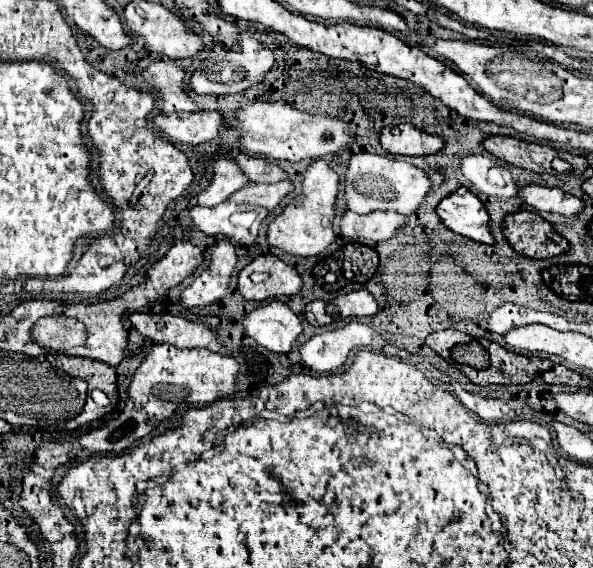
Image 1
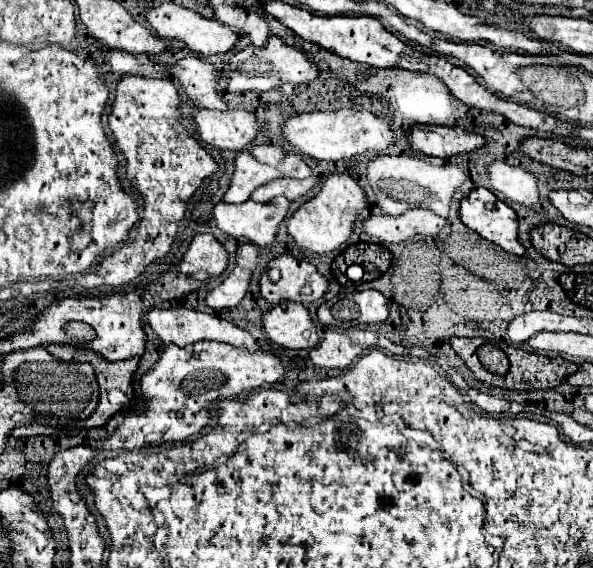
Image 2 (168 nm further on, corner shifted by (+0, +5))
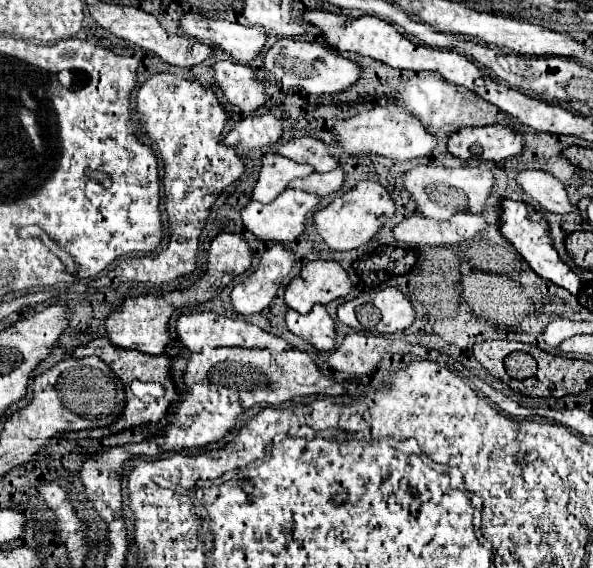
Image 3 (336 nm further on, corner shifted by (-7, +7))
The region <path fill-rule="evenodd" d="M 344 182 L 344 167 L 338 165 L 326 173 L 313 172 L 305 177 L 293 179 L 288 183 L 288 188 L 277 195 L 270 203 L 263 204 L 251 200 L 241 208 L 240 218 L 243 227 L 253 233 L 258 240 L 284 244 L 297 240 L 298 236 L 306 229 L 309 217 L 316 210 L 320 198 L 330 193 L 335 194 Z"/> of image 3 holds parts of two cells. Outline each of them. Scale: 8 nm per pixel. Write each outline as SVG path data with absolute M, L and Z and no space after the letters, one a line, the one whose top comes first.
M338 165L332 171L326 173L313 172L305 177L293 179L288 183L288 188L300 189L306 193L312 193L319 198L324 198L330 193L335 194L344 182L344 167Z
M287 188L270 203L263 204L251 200L241 208L240 218L243 227L253 233L258 240L284 244L297 240L306 229L309 217L316 210L320 198L300 189Z

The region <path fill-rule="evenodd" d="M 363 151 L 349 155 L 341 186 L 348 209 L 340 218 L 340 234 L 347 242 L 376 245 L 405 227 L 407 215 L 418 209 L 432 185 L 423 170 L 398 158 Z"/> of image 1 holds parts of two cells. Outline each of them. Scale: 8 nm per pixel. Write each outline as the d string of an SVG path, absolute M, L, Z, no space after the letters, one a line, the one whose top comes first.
M363 151L348 156L348 167L341 184L348 209L356 214L392 211L409 215L415 212L432 187L428 175L404 160L368 153Z
M349 209L340 218L340 234L347 242L376 245L405 227L407 215L392 211L372 211L368 214L356 214Z

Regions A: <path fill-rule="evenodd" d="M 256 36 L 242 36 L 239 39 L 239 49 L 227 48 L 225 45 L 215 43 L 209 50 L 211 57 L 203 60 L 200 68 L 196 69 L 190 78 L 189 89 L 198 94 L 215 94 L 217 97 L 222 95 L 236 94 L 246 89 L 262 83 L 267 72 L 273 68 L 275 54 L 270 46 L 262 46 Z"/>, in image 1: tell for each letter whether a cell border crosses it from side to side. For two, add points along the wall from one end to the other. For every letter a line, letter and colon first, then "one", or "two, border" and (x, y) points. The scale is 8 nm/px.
A: one

